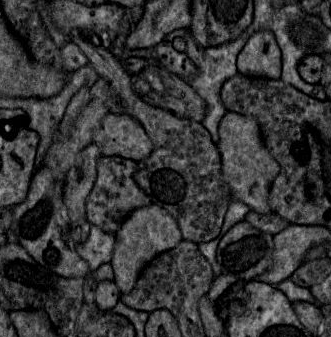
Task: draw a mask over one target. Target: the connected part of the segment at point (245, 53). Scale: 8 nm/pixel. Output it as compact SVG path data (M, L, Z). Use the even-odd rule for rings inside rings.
M271 30L254 33L237 56L237 71L246 76L280 79L282 55Z

